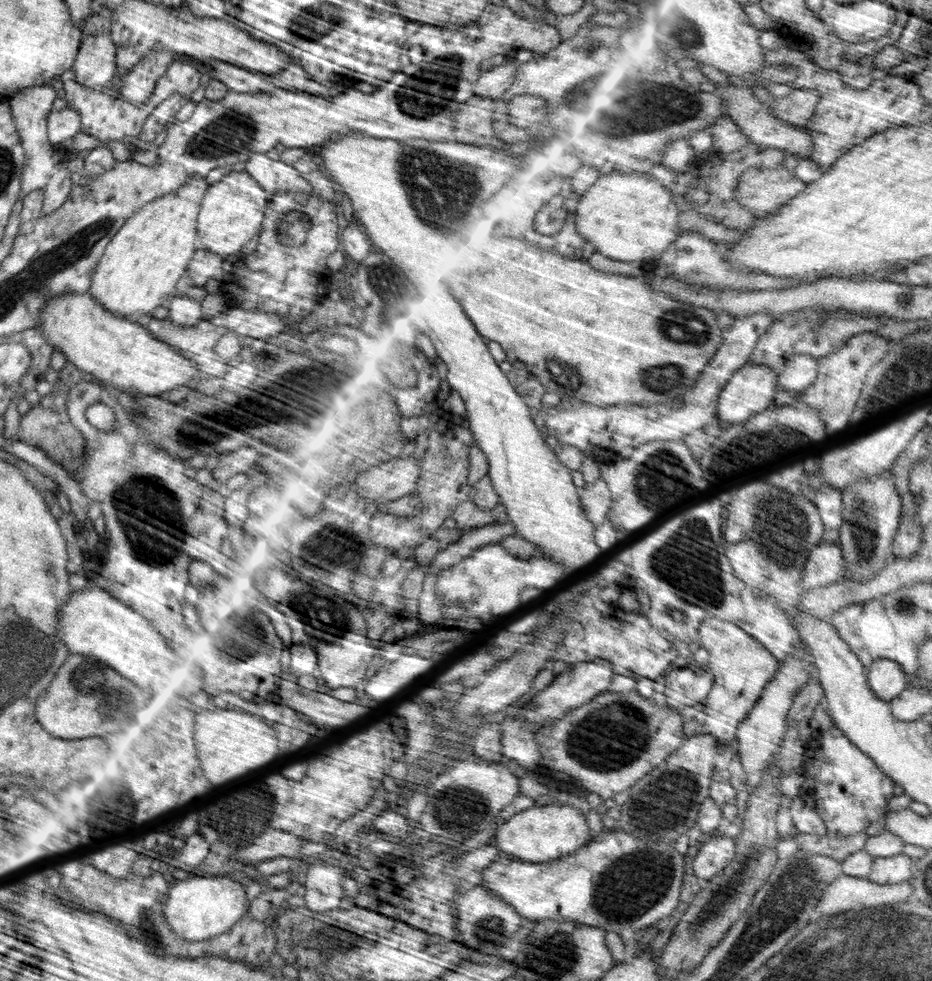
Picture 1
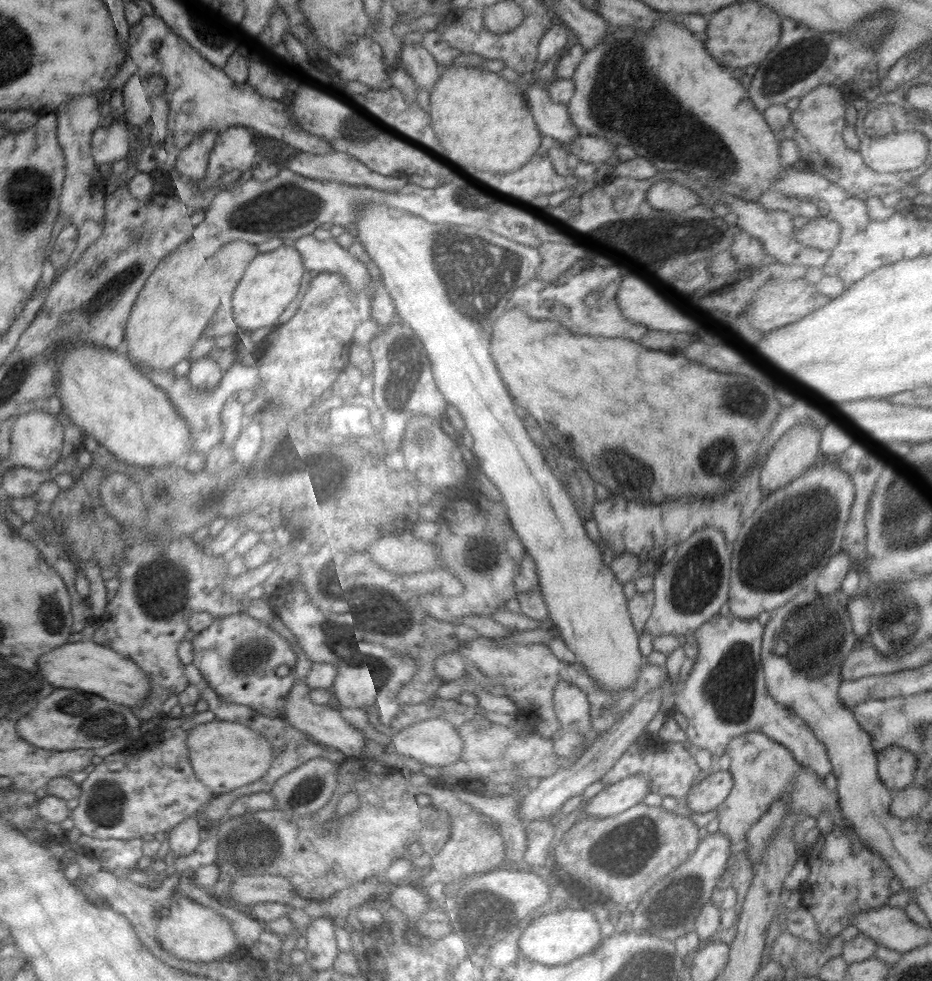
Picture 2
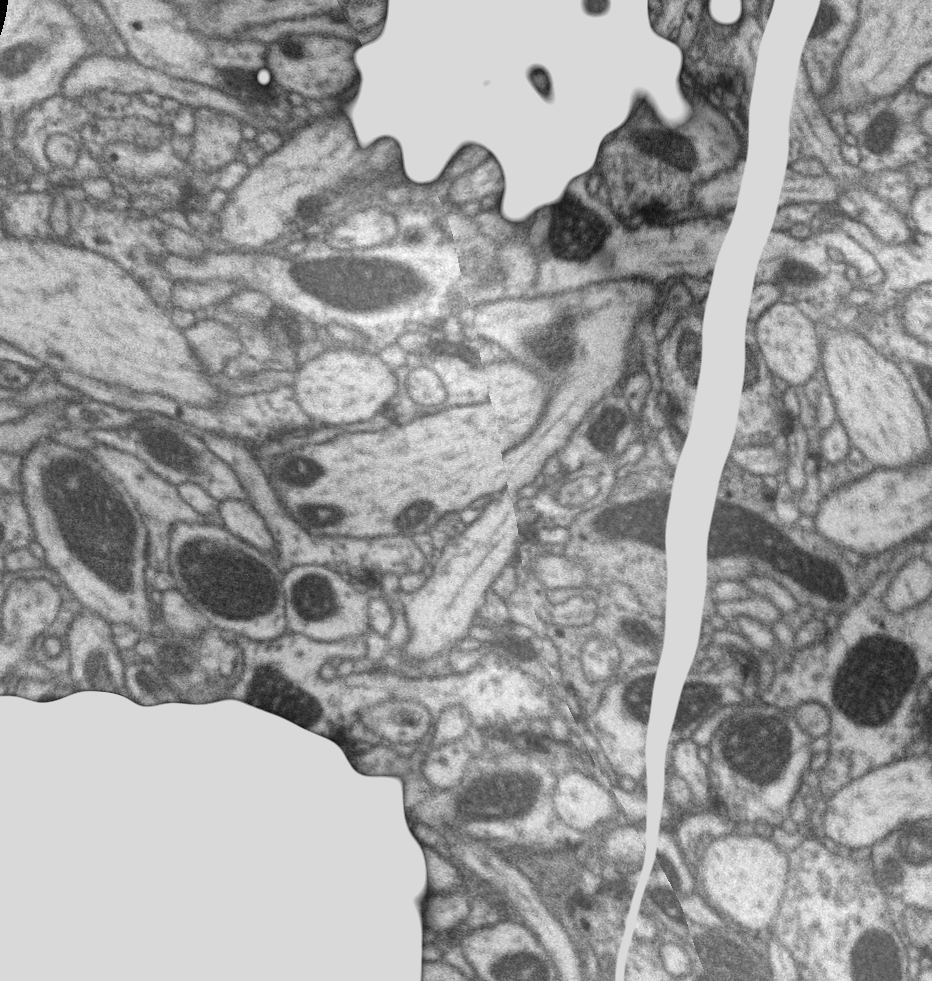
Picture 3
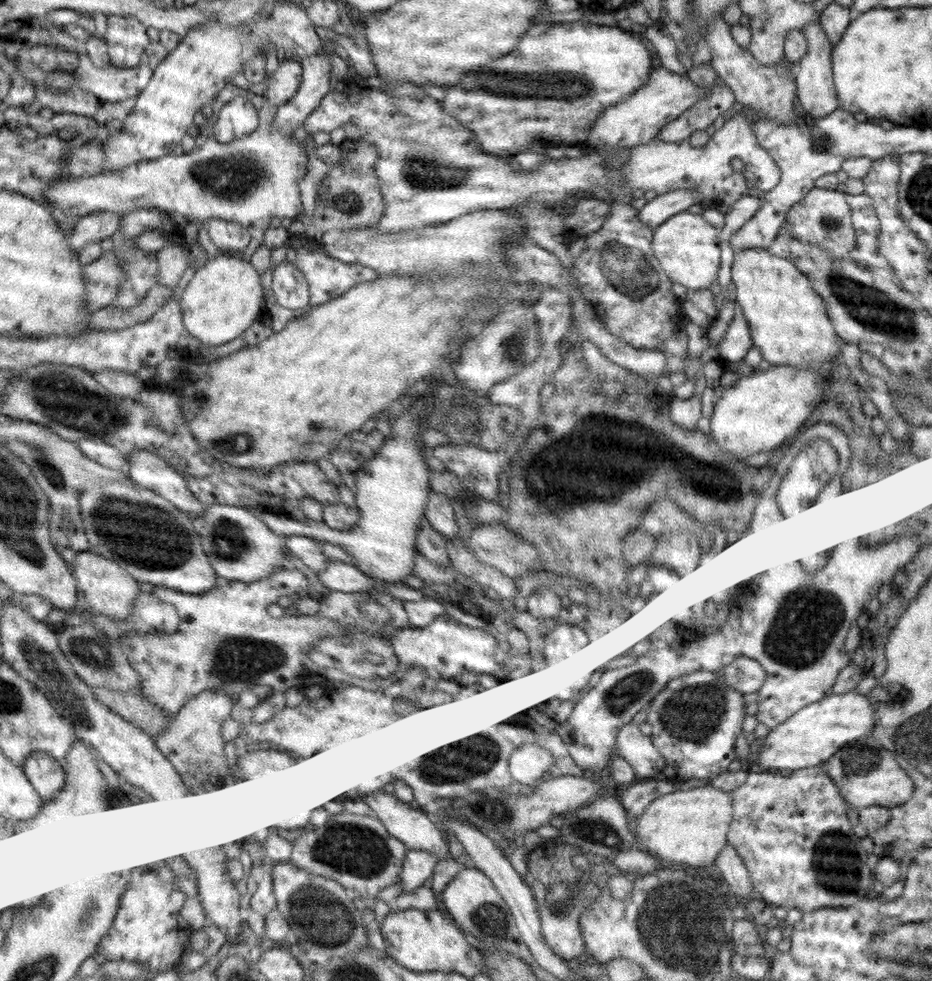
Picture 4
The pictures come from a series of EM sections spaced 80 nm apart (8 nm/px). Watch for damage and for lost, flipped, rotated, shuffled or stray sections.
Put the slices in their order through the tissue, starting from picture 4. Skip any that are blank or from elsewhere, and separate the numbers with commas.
4, 3, 1, 2

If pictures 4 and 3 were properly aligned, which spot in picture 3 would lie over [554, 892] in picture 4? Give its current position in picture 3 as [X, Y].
[604, 948]

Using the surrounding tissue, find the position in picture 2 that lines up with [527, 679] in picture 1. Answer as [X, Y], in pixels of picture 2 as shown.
[564, 798]

